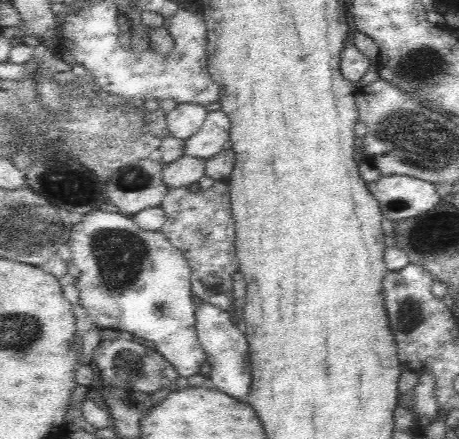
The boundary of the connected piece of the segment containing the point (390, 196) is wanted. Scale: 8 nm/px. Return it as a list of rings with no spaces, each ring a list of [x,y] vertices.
[[[381,175],[368,188],[379,202],[383,218],[394,224],[427,214],[442,201],[434,183],[412,176]]]

